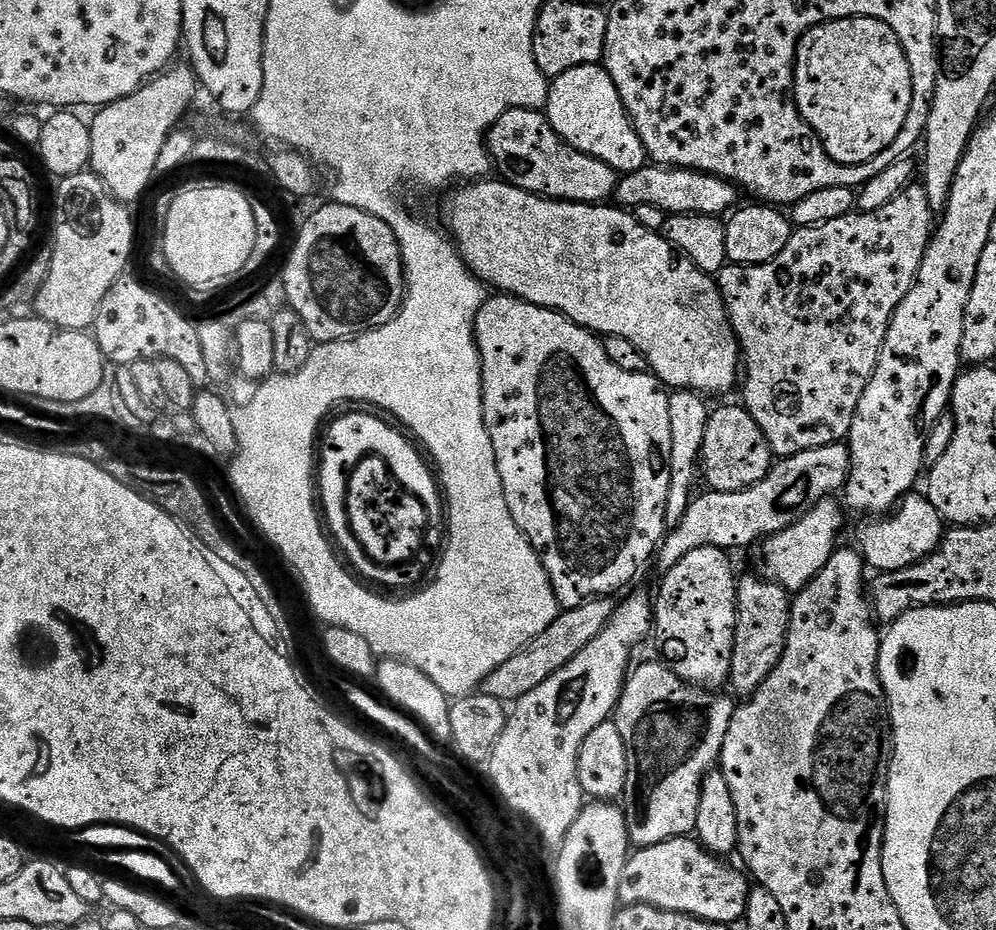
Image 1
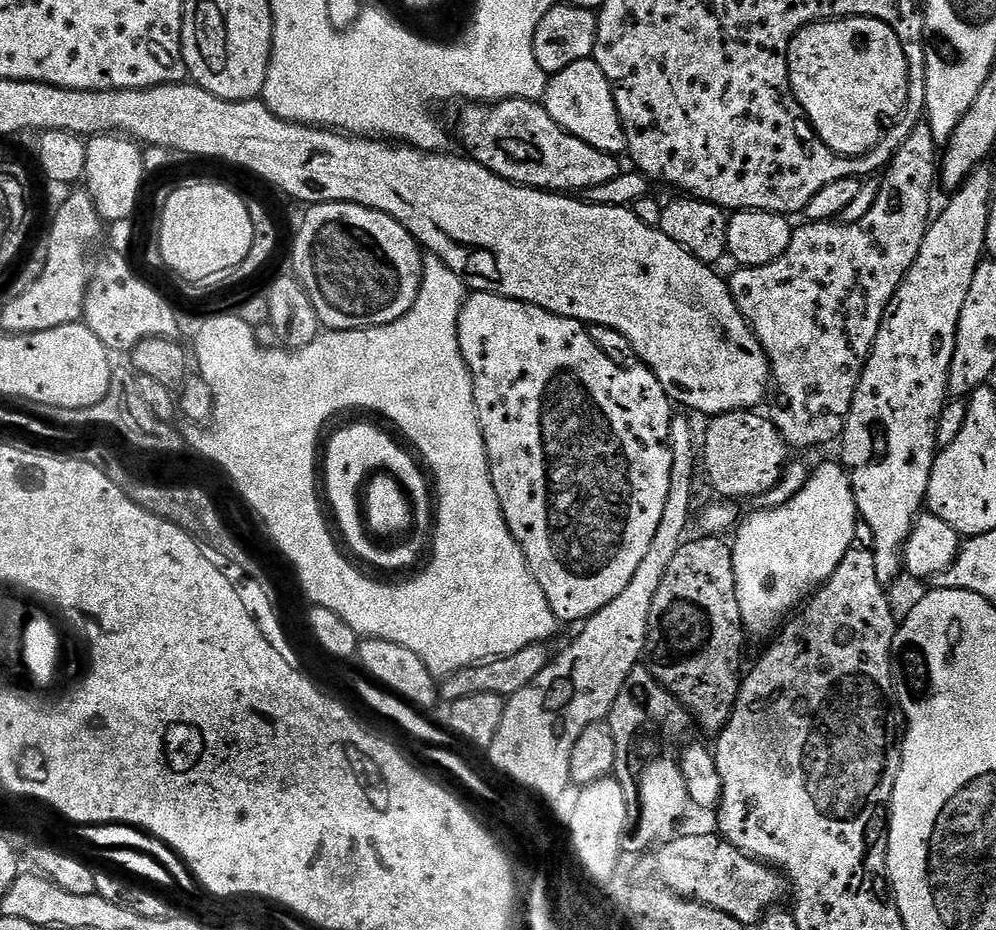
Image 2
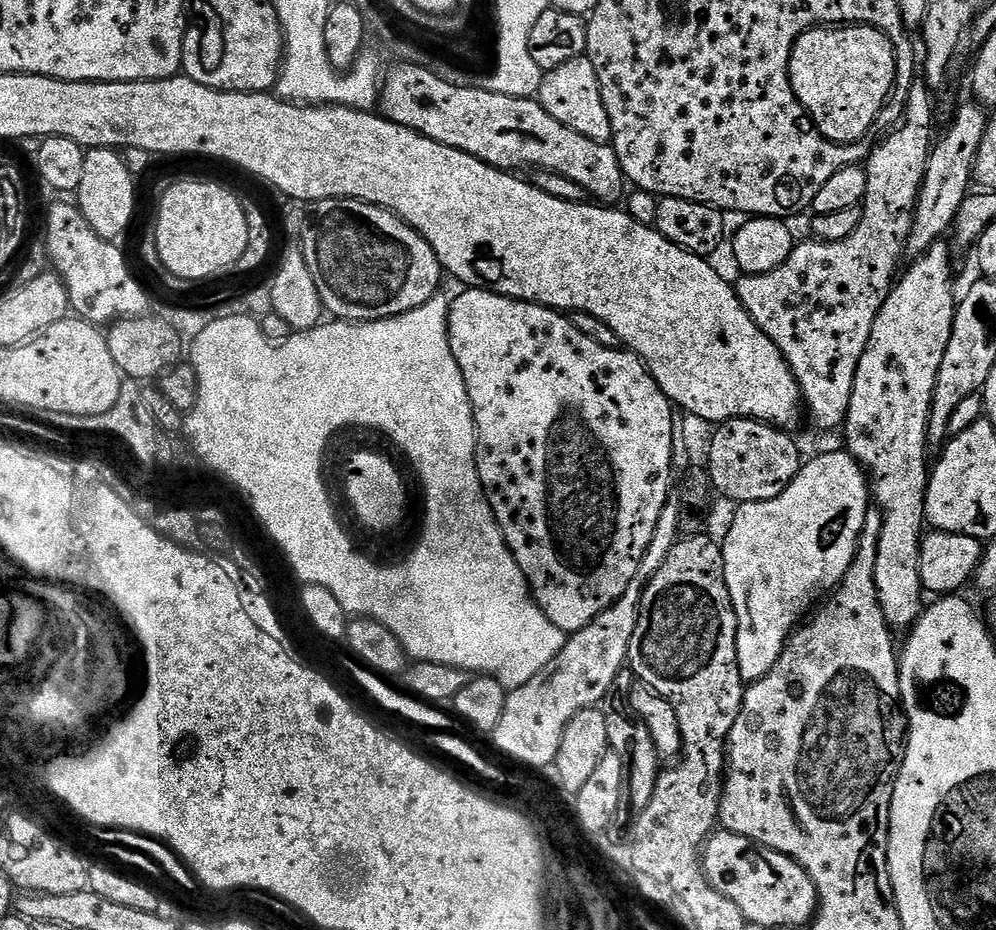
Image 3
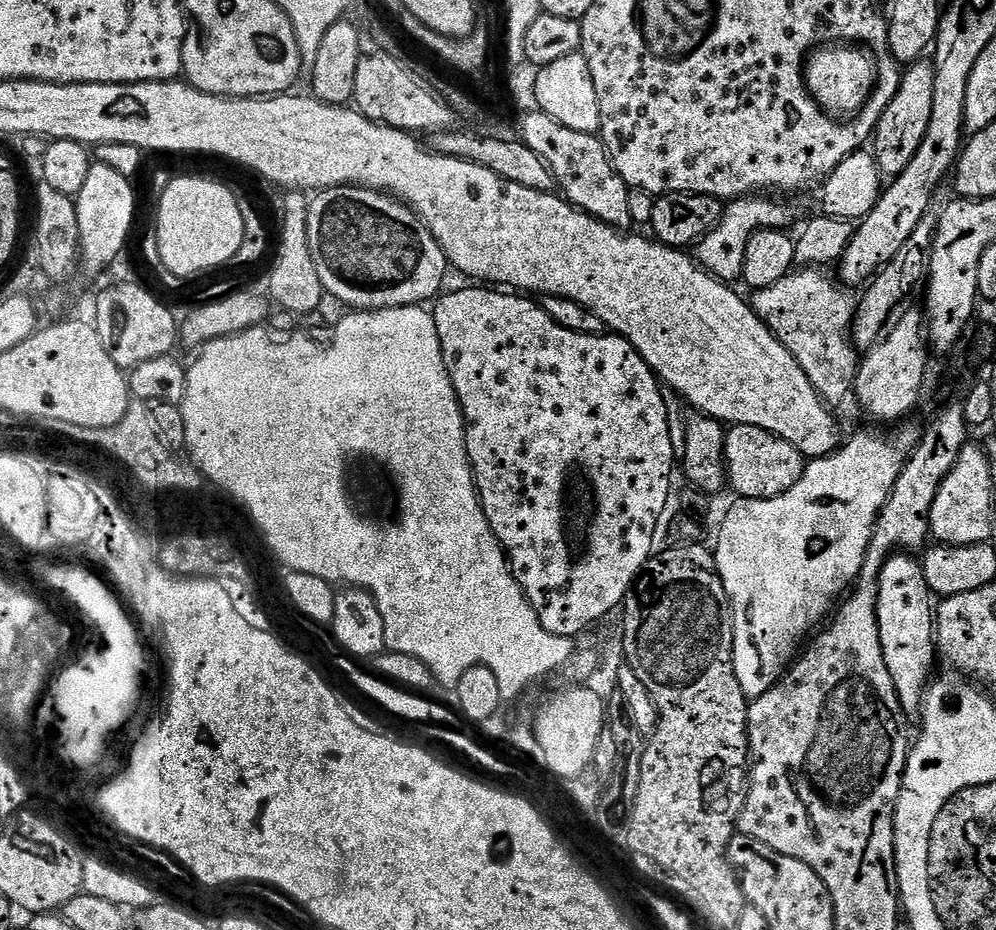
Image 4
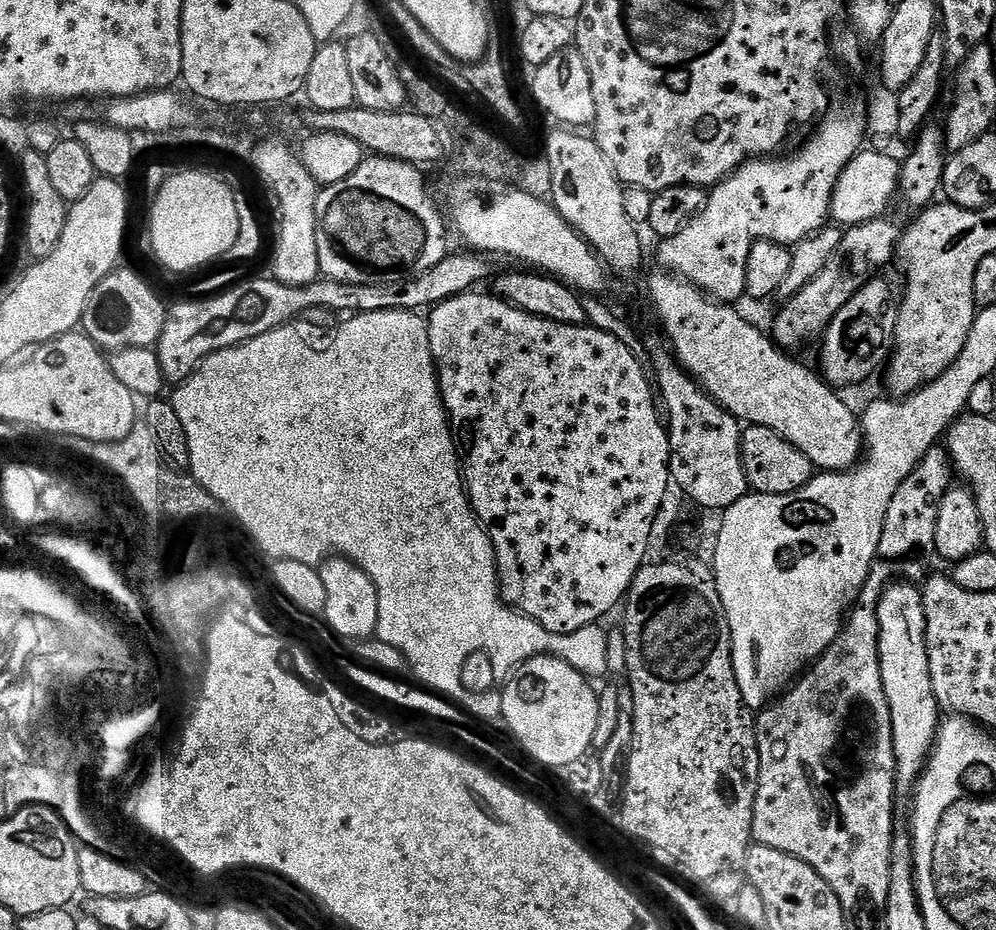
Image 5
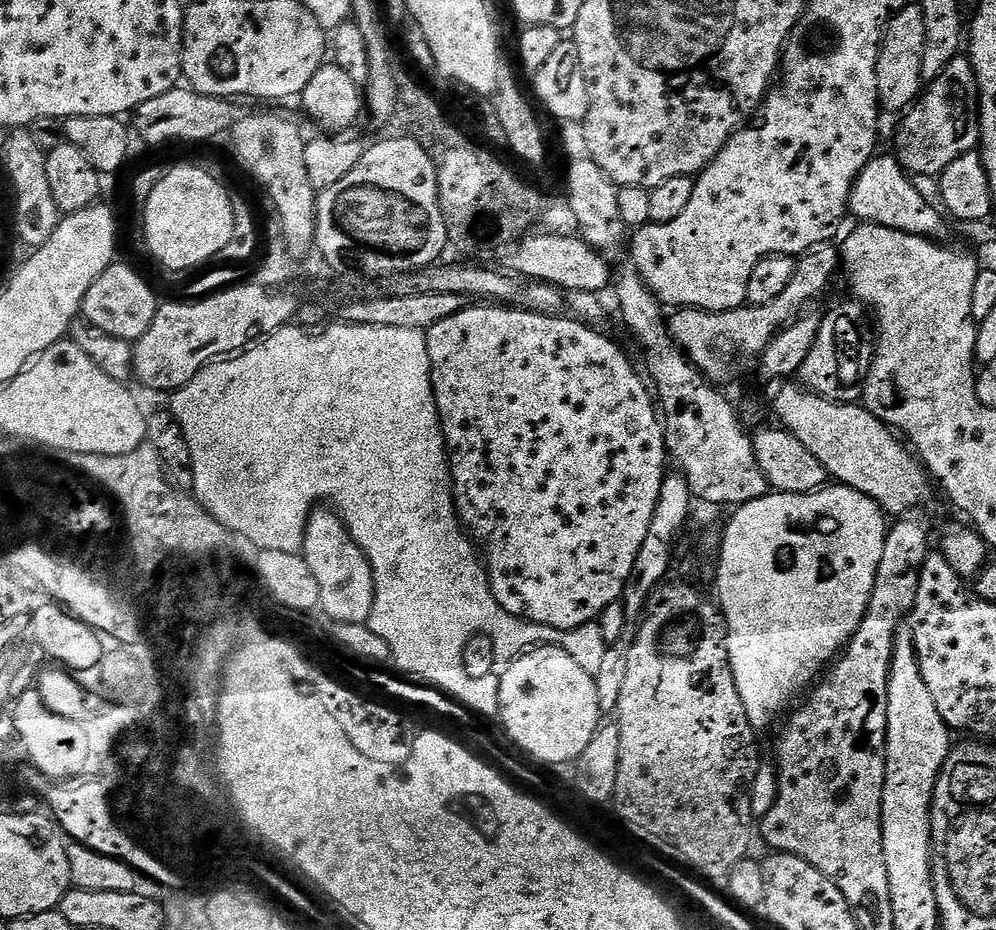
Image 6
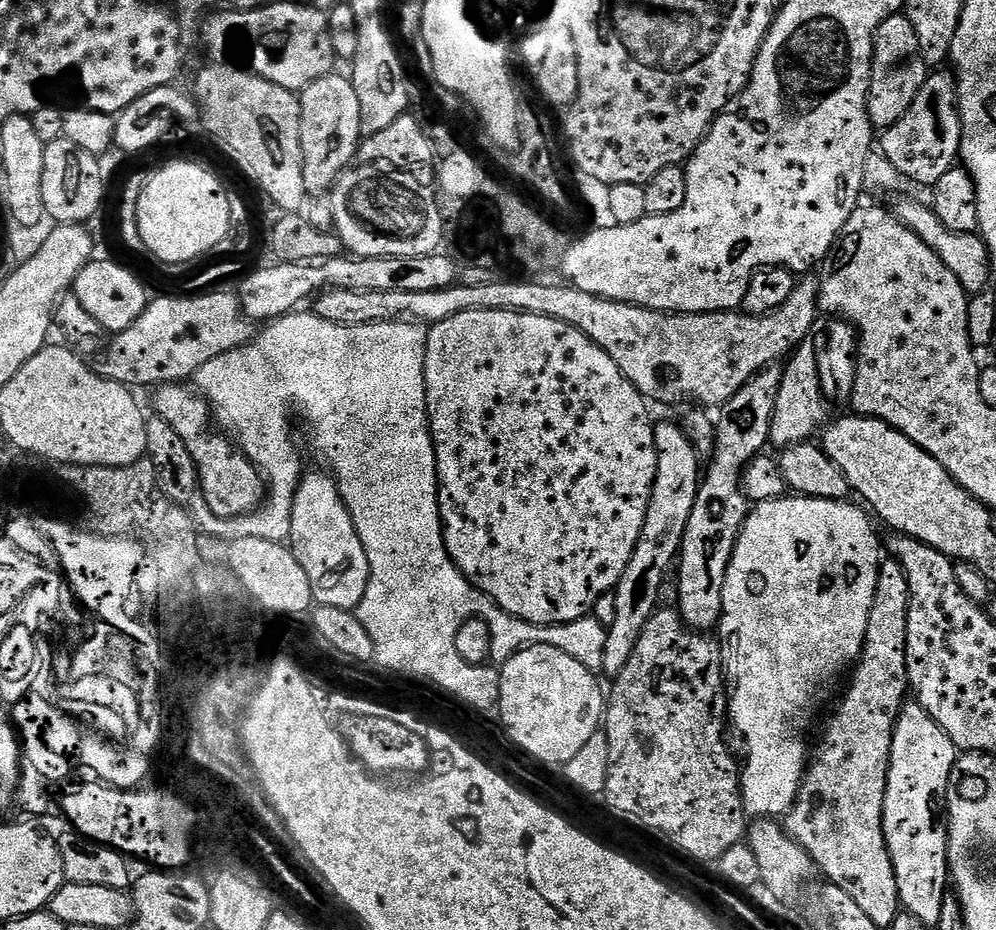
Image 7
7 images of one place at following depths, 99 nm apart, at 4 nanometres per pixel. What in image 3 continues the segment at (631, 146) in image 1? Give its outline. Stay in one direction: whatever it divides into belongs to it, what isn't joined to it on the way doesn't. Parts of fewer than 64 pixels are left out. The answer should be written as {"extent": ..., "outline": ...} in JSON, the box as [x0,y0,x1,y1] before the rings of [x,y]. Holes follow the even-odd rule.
{"extent":[538,55,611,144],"outline":[[[587,55],[574,58],[570,62],[562,62],[562,66],[543,73],[538,102],[555,120],[562,122],[562,126],[570,126],[570,130],[586,138],[594,138],[594,142],[606,144],[611,141],[610,118],[606,114],[606,106],[602,106],[598,74],[594,74],[594,66]]]}

